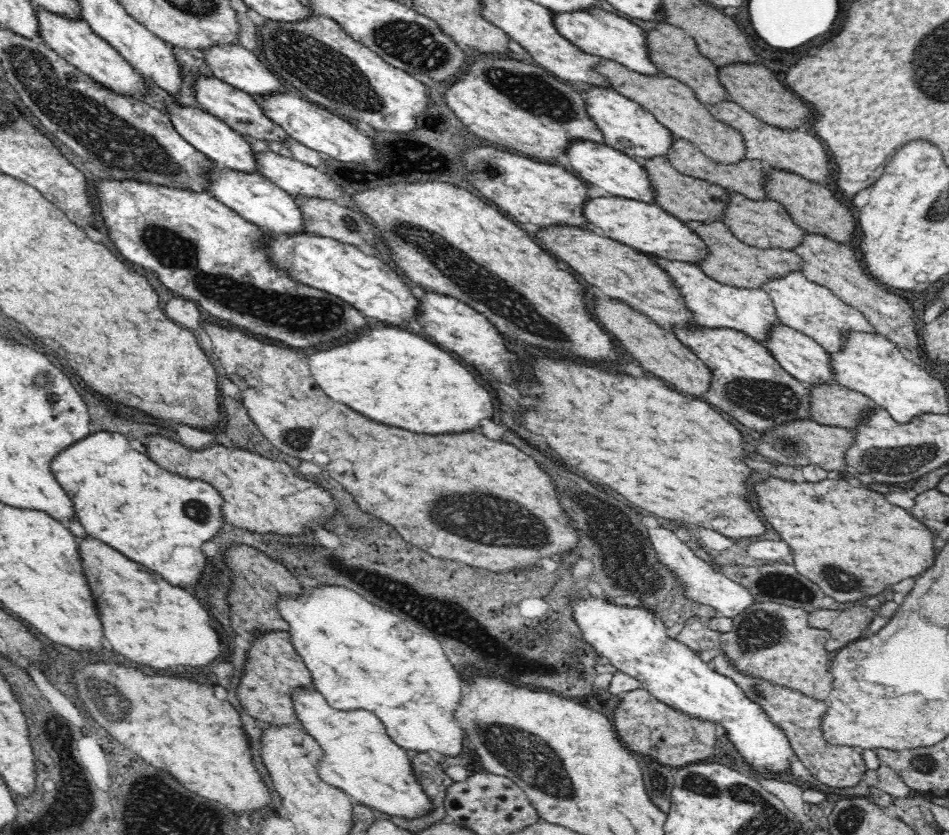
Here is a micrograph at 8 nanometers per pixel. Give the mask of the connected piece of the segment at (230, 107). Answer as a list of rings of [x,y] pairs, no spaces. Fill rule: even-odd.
[[[198,75],[192,83],[193,85],[191,87],[194,91],[194,96],[198,101],[199,108],[210,113],[212,116],[223,120],[237,133],[240,133],[241,135],[248,134],[248,136],[252,136],[258,140],[270,142],[283,143],[286,139],[290,138],[281,126],[272,122],[269,117],[265,115],[260,104],[254,100],[254,97],[251,94],[238,90],[231,84],[214,76],[206,77],[204,75]]]

